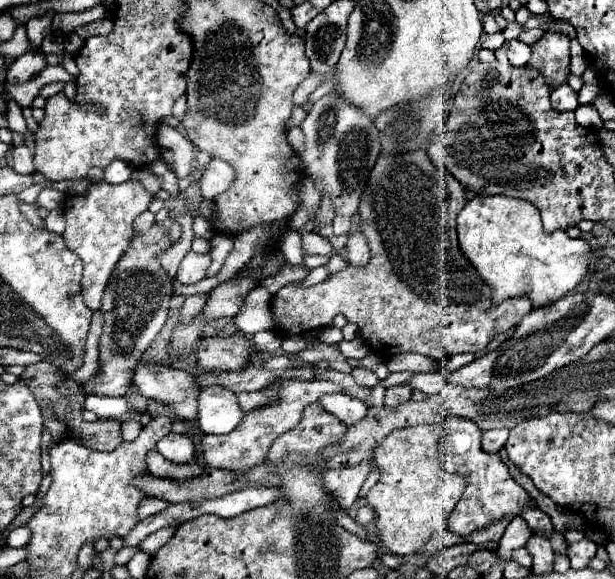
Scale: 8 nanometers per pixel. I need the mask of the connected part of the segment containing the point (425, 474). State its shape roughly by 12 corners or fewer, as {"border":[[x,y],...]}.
{"border":[[441,427],[389,433],[367,493],[381,543],[417,553],[443,531],[465,477]]}

